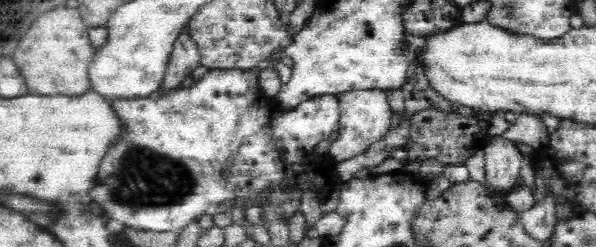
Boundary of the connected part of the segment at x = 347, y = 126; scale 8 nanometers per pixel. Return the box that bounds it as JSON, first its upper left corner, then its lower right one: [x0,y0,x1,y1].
[329,88,393,163]

